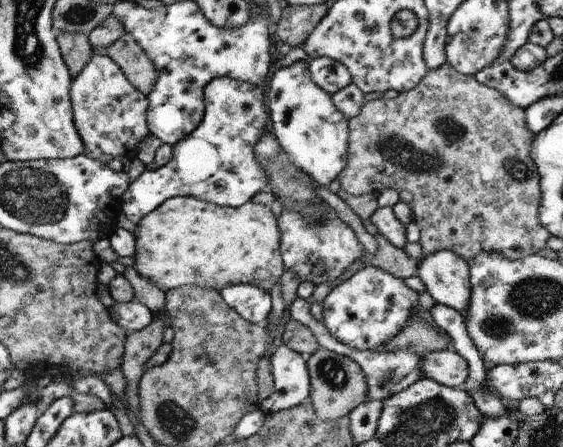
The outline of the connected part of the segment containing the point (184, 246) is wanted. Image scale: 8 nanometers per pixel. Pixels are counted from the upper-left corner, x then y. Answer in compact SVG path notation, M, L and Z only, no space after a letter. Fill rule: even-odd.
M178 196L167 199L149 215L128 224L136 242L134 269L163 292L183 285L199 285L220 291L235 284L251 284L270 293L285 270L279 253L280 233L276 217L276 209L269 209L266 205L251 200L240 207L228 207L195 197Z

